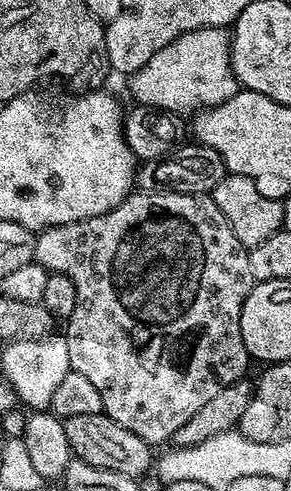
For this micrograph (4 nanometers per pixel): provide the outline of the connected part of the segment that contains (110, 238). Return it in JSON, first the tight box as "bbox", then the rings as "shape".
{"bbox":[34,189,254,445],"shape":[[[157,189],[151,193],[132,193],[122,200],[114,209],[102,213],[98,217],[83,219],[77,223],[67,223],[57,227],[47,227],[36,235],[34,245],[34,261],[42,265],[50,273],[62,273],[74,281],[74,289],[78,292],[78,305],[74,305],[74,313],[66,320],[66,349],[70,349],[70,365],[73,371],[82,373],[94,384],[94,389],[102,393],[103,414],[108,415],[122,429],[130,429],[142,437],[149,445],[168,443],[190,417],[202,405],[208,404],[226,386],[234,385],[248,374],[250,356],[242,341],[242,305],[251,293],[254,280],[250,273],[249,248],[244,247],[238,237],[234,237],[234,229],[230,229],[230,221],[222,217],[222,209],[214,205],[208,195],[183,195],[177,191]]]}

